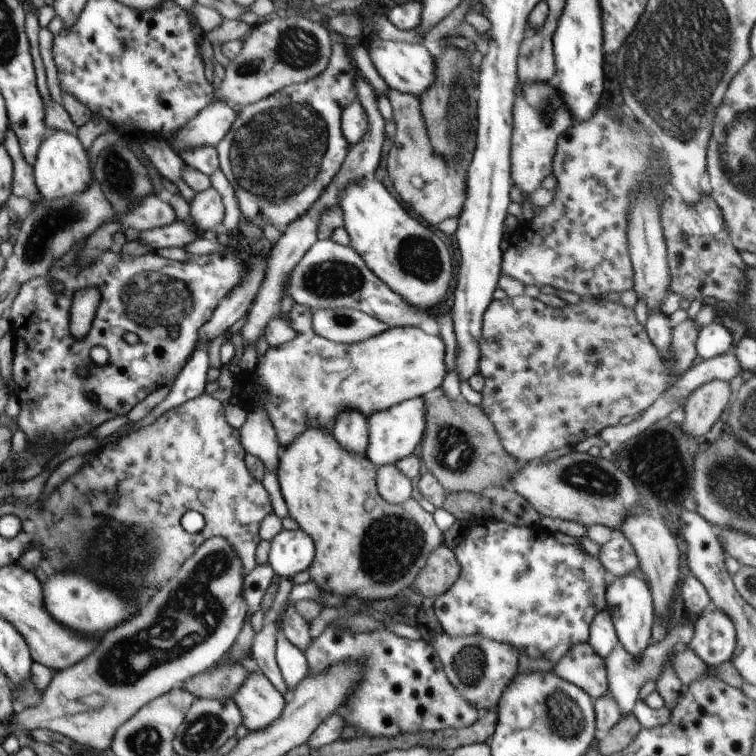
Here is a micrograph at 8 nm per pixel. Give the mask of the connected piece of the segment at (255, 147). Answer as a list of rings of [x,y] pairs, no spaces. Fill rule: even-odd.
[[[329,34],[333,49],[328,68],[316,78],[291,84],[274,94],[242,107],[232,129],[218,143],[219,168],[234,188],[241,217],[263,229],[265,226],[289,225],[304,216],[338,174],[351,145],[344,138],[341,118],[344,108],[358,98],[356,68],[353,66],[345,38]]]

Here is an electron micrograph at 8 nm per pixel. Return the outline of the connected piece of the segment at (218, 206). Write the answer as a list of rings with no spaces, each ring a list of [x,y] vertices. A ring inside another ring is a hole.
[[[210,186],[204,191],[196,193],[190,204],[190,218],[201,235],[215,235],[222,231],[225,208],[222,204],[222,196],[216,188]]]

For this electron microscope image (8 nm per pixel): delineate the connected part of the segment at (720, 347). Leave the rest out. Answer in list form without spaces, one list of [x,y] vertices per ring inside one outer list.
[[[711,323],[700,329],[696,338],[696,350],[702,360],[708,360],[733,351],[733,337],[721,323]]]

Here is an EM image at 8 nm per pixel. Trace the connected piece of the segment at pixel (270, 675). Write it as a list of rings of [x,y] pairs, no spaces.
[[[281,579],[274,602],[270,610],[265,613],[267,617],[264,618],[262,630],[255,632],[251,648],[251,655],[256,660],[259,670],[283,695],[288,693],[288,687],[278,667],[275,646],[278,630],[281,627],[280,622],[282,622],[287,600],[294,585],[292,579]]]

